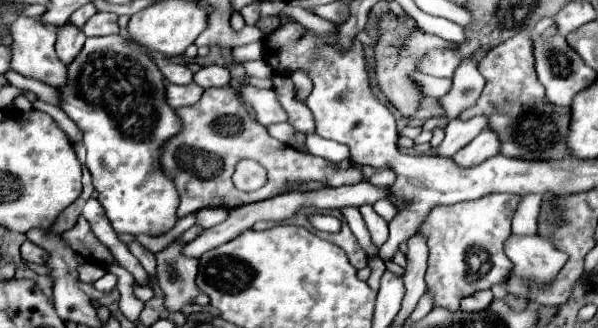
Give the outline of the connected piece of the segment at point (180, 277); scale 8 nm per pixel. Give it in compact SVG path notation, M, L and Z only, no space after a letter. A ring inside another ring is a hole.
M173 242L165 250L157 252L157 280L165 294L165 308L179 312L199 296L195 286L197 260L181 254L183 242Z

